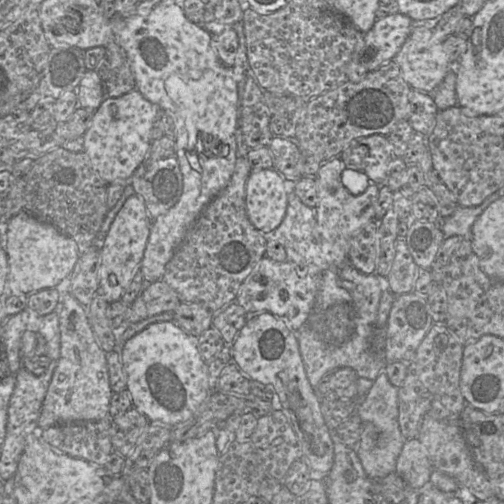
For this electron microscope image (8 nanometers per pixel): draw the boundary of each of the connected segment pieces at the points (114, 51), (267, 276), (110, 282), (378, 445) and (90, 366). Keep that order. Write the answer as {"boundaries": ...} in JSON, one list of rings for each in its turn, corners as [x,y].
{"boundaries":[[[[115,41],[106,46],[108,79],[104,81],[104,99],[120,97],[135,89],[135,78],[125,51]]],[[[262,257],[240,286],[235,301],[247,313],[269,312],[284,321],[292,331],[299,329],[317,302],[317,288],[321,277],[311,277],[288,261],[275,262]]],[[[130,196],[115,216],[106,237],[100,242],[98,292],[110,304],[121,299],[141,266],[153,219],[142,198]]],[[[381,372],[373,381],[368,393],[358,402],[356,412],[363,421],[356,452],[365,472],[371,479],[380,479],[395,472],[406,438],[399,425],[398,388],[391,383],[385,372]]],[[[70,293],[64,297],[63,309],[59,315],[59,328],[60,357],[38,419],[38,426],[41,429],[57,424],[97,421],[109,413],[112,390],[109,383],[107,353],[99,346],[82,306]]]]}

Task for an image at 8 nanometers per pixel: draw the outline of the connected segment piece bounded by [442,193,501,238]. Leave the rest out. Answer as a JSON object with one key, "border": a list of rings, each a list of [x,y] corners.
{"border":[[[493,193],[478,206],[457,206],[452,215],[442,219],[442,230],[445,238],[452,236],[470,238],[473,224],[477,218],[491,203],[499,198],[501,196],[498,193]]]}

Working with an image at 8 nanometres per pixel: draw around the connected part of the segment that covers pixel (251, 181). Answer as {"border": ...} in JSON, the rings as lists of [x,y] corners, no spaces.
{"border":[[[274,168],[250,172],[245,189],[246,213],[262,234],[269,234],[282,222],[292,185]]]}

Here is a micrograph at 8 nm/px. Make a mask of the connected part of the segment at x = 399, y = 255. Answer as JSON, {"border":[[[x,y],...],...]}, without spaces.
{"border":[[[405,238],[395,242],[395,258],[387,275],[390,290],[396,296],[414,292],[419,267],[408,250]]]}

